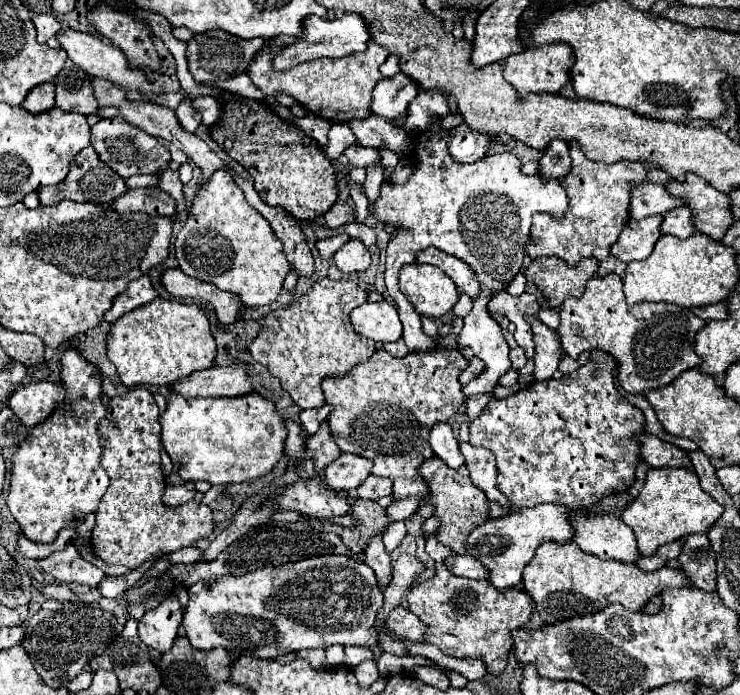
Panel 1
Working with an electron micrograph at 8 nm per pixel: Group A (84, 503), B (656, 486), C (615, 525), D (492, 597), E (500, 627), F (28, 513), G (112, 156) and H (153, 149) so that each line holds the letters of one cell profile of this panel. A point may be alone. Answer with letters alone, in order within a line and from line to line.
A F
B
C
D E
G H

